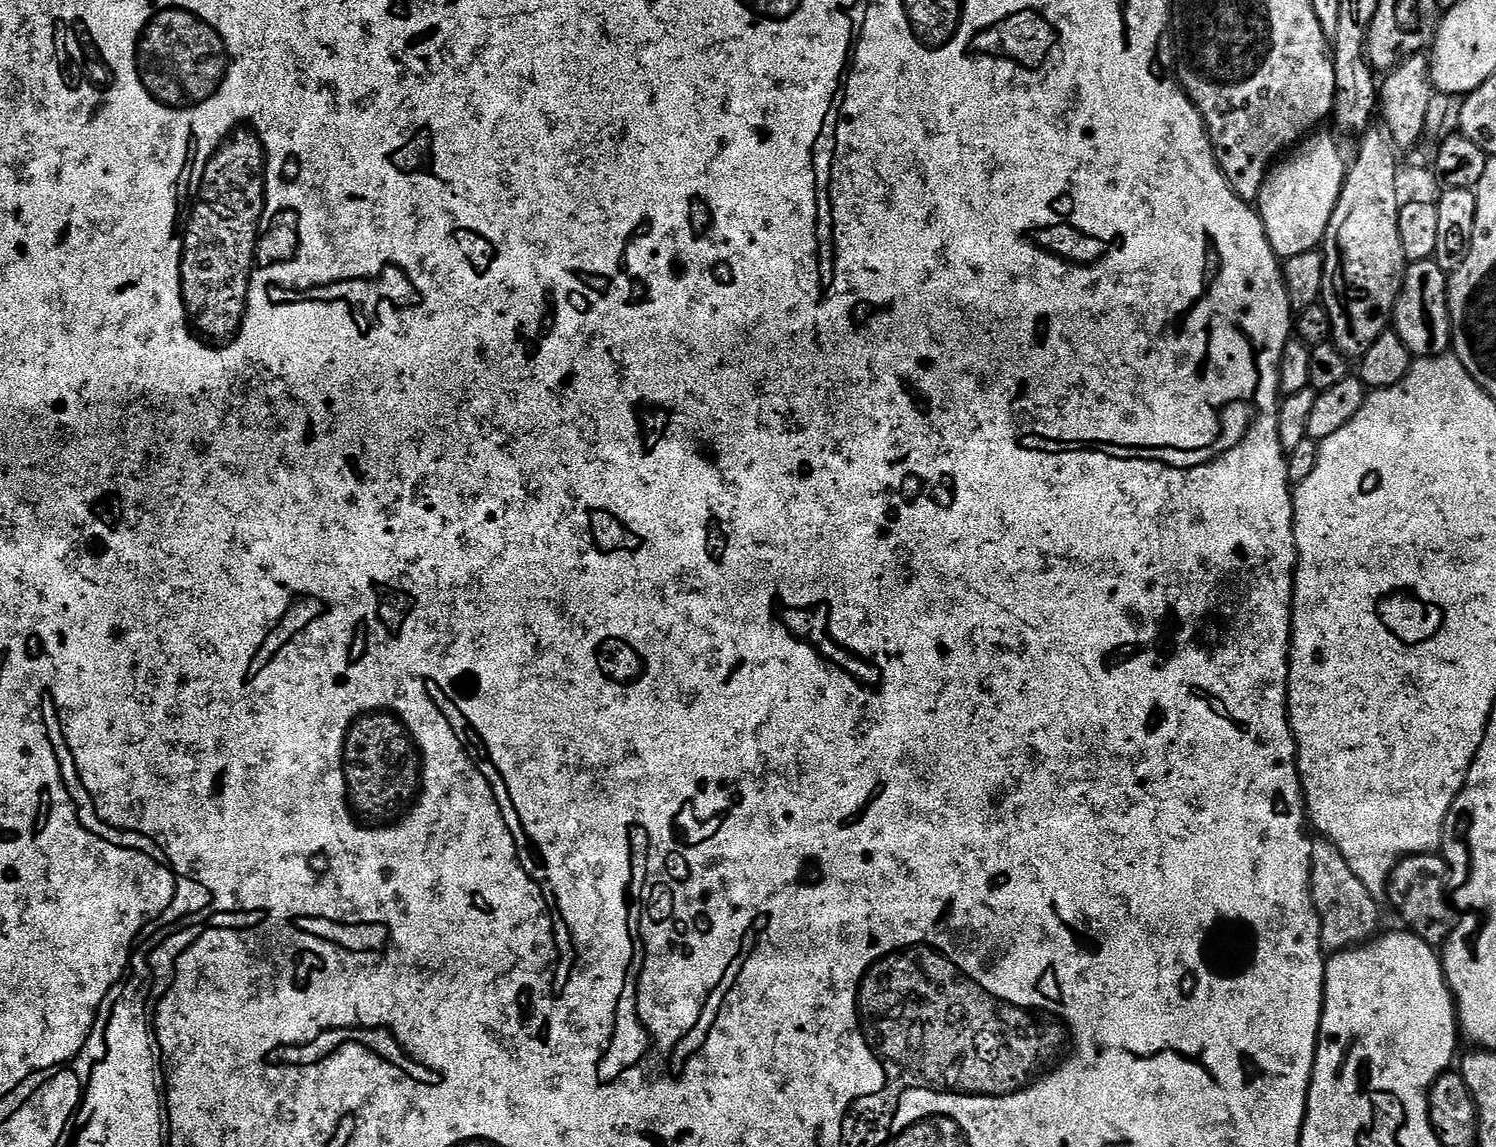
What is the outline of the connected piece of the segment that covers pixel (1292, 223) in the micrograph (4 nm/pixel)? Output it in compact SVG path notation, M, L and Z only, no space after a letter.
M1325 130L1309 135L1269 171L1258 201L1266 238L1281 261L1319 249L1330 226L1330 214L1340 197L1346 175L1346 156L1340 144Z

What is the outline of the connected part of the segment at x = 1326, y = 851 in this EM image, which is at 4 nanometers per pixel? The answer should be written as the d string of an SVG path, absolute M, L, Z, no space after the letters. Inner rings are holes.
M1323 838L1312 841L1312 901L1320 915L1320 945L1326 954L1367 944L1381 931L1381 905L1362 886L1358 874L1350 870L1350 862L1342 858L1342 850Z

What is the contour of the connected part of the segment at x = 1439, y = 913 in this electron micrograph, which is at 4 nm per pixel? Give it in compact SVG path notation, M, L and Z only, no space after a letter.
M1417 854L1405 856L1392 875L1388 878L1387 903L1396 907L1398 915L1404 919L1403 927L1422 938L1427 944L1443 946L1453 939L1452 927L1456 916L1452 913L1452 904L1448 901L1448 871L1450 865L1443 855Z

